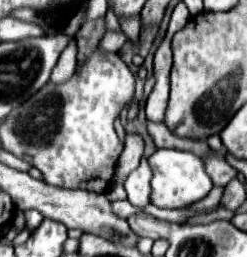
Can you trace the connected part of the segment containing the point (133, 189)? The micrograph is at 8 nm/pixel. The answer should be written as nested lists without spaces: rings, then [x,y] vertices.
[[[142,157],[140,167],[134,169],[124,183],[124,189],[128,193],[128,201],[134,207],[150,205],[150,179],[152,179],[152,171],[146,163],[146,157]]]

